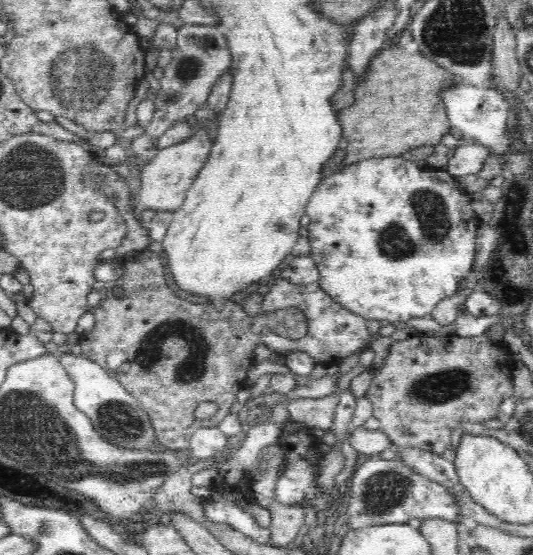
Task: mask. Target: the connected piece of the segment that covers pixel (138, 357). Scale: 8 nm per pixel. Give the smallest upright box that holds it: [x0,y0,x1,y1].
[79,249,308,451]

